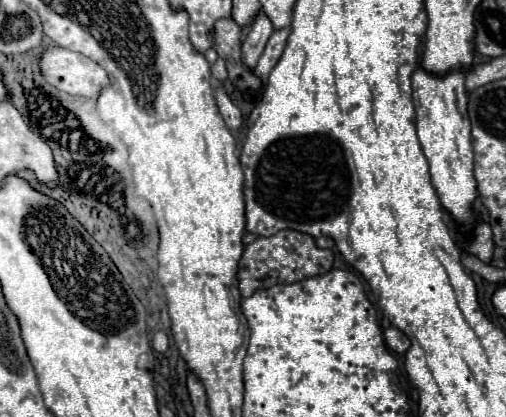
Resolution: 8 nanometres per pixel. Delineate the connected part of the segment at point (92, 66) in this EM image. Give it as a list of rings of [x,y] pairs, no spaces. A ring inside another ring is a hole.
[[[51,47],[43,53],[41,71],[51,85],[69,95],[97,99],[99,89],[111,85],[107,71],[99,63],[63,47]]]

